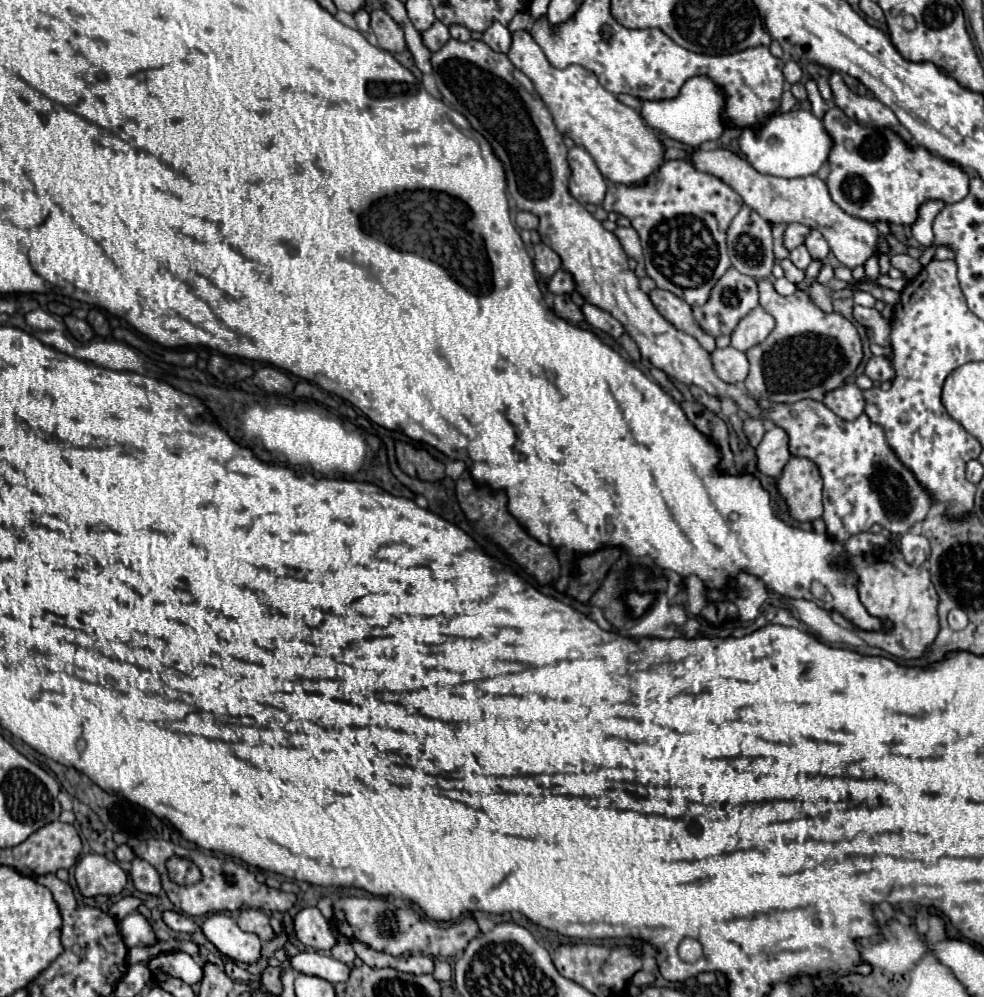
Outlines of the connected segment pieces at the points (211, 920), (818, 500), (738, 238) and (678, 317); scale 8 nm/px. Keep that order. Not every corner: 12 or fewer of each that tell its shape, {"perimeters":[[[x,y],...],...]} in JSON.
{"perimeters":[[[210,914],[200,930],[236,962],[260,958],[260,938],[226,914]],[[792,458],[778,490],[792,518],[822,516],[822,478],[810,458]],[[742,206],[728,228],[732,266],[752,278],[774,266],[772,228]],[[668,290],[650,294],[656,310],[708,352],[716,342],[694,320],[692,308]]]}

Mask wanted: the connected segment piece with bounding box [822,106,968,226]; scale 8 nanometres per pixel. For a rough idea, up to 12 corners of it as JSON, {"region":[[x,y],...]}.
{"region":[[836,106],[828,192],[870,224],[912,226],[968,174]]}

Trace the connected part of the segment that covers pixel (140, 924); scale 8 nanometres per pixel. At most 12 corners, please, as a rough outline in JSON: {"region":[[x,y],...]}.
{"region":[[138,912],[118,924],[128,948],[156,940],[148,920]]}

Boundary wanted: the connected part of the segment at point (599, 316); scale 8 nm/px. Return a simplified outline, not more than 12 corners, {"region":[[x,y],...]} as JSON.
{"region":[[584,304],[586,320],[618,340],[624,326],[606,310]]}

